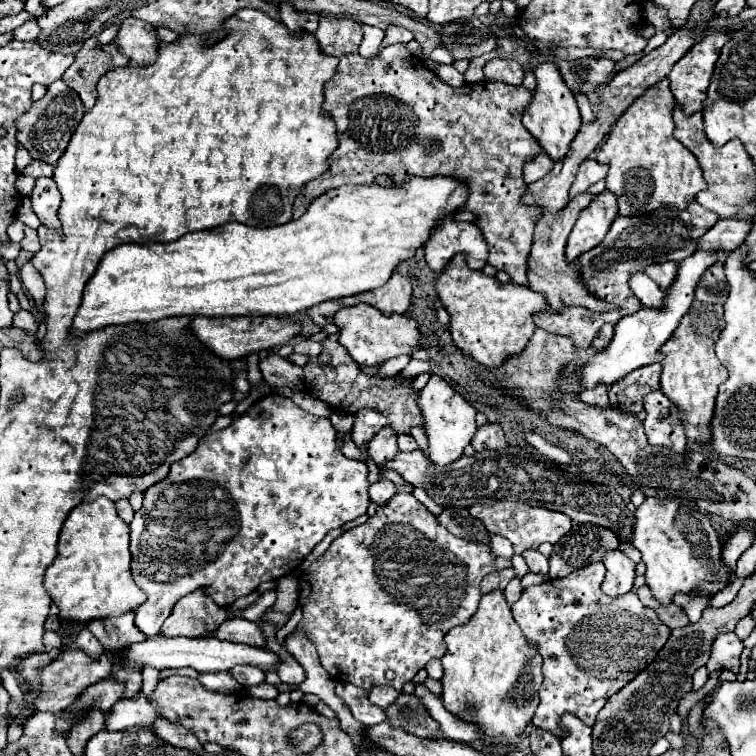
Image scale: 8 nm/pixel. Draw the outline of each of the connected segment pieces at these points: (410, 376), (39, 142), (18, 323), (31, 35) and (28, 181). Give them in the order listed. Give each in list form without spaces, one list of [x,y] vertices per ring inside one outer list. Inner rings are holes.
[[[410,360],[410,364],[396,376],[396,378],[402,378],[402,380],[414,380],[418,374],[424,374],[430,370],[430,362],[422,362],[422,360]]]
[[[56,80],[54,84],[48,86],[48,92],[44,98],[40,98],[38,102],[32,104],[32,108],[28,112],[22,114],[20,120],[16,120],[16,140],[20,146],[24,146],[30,154],[32,160],[40,160],[40,162],[48,162],[48,164],[56,164],[58,158],[64,154],[72,132],[76,130],[76,126],[80,124],[84,116],[84,106],[78,98],[78,94],[68,88],[62,80]]]
[[[20,310],[20,312],[14,314],[14,326],[24,330],[24,332],[30,332],[30,334],[34,334],[38,330],[38,326],[34,322],[34,316],[28,310]]]
[[[36,18],[28,20],[26,24],[20,26],[20,30],[14,30],[14,40],[22,40],[22,42],[28,42],[28,40],[36,40],[40,36],[40,26],[36,22]]]
[[[19,174],[15,184],[20,195],[29,196],[34,188],[35,179],[31,176]]]

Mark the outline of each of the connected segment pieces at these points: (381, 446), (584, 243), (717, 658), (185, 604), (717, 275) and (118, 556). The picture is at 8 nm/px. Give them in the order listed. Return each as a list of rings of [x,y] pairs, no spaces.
[[[384,426],[376,432],[376,436],[368,442],[368,454],[374,458],[378,466],[386,464],[398,454],[398,444],[396,444],[396,432],[390,430],[390,426]]]
[[[610,190],[596,194],[590,206],[580,212],[580,218],[576,220],[568,236],[566,262],[574,262],[580,254],[598,246],[604,240],[616,216],[618,216],[616,196]]]
[[[734,632],[720,634],[714,640],[712,654],[710,654],[710,660],[706,664],[708,674],[724,672],[724,670],[730,670],[732,674],[738,674],[740,672],[740,656],[743,649],[743,642]]]
[[[196,590],[178,600],[172,614],[162,624],[160,634],[166,638],[202,638],[212,634],[212,630],[216,630],[216,626],[220,626],[220,622],[224,620],[226,610],[212,604],[212,600],[202,590]]]
[[[718,260],[716,266],[710,266],[696,284],[696,300],[706,304],[724,304],[726,298],[728,298],[728,284],[724,276],[724,266]]]
[[[104,496],[96,498],[94,502],[84,502],[82,506],[74,508],[68,514],[68,518],[60,530],[60,538],[58,538],[58,556],[52,562],[52,566],[46,570],[46,576],[44,576],[44,588],[50,594],[52,602],[60,608],[58,634],[62,638],[70,636],[74,632],[76,624],[86,626],[92,620],[134,612],[136,606],[140,606],[146,600],[146,594],[132,580],[128,532],[130,532],[128,524],[122,522],[122,518],[116,514],[114,504],[108,502],[108,498],[104,498]]]

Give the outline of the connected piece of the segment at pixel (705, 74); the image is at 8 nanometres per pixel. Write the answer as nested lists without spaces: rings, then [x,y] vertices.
[[[712,32],[712,34],[706,34],[704,38],[700,38],[672,68],[668,80],[670,80],[670,90],[676,98],[678,104],[684,106],[684,112],[688,116],[696,114],[702,110],[702,104],[704,104],[704,98],[706,98],[706,88],[710,84],[710,76],[714,72],[714,64],[716,64],[716,58],[720,56],[720,50],[722,46],[728,42],[728,34],[724,32]]]

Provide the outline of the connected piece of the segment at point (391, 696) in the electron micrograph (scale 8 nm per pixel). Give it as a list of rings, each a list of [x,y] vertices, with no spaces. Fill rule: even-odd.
[[[372,688],[372,692],[370,692],[370,702],[372,704],[378,704],[378,706],[382,706],[382,708],[388,708],[390,704],[394,704],[394,700],[400,696],[400,692],[396,692],[396,690],[392,690],[392,688]]]

